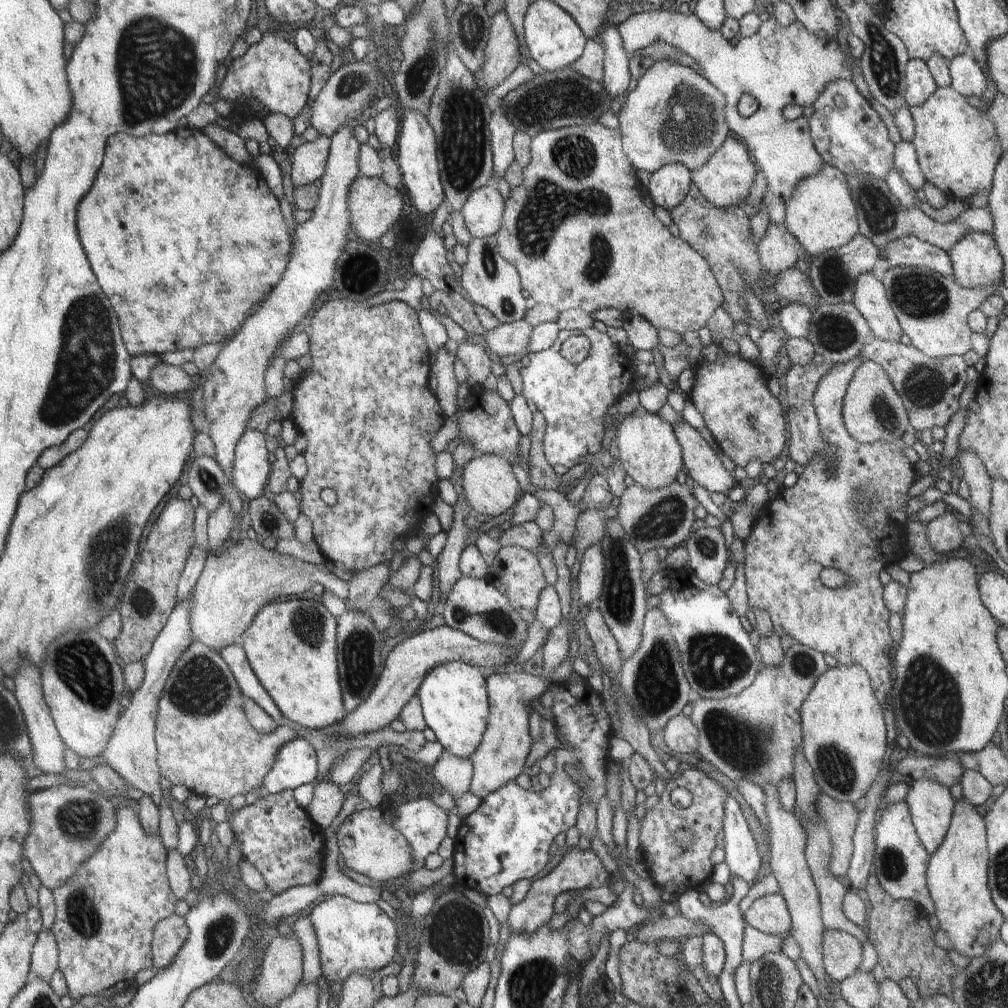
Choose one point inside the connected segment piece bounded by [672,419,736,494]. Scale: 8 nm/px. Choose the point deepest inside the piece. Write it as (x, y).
(701, 462)

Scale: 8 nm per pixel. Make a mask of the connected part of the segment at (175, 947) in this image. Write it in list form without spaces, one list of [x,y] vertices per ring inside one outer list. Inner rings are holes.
[[[172,915],[160,920],[153,930],[151,949],[153,952],[153,969],[164,970],[172,964],[180,947],[184,946],[188,938],[188,926],[184,918],[179,915]]]

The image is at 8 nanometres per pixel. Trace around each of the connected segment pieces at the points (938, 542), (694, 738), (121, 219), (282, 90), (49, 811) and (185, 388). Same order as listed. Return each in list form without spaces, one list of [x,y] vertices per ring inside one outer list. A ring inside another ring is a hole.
[[[946,511],[926,523],[928,542],[932,548],[936,548],[938,554],[948,554],[964,545],[964,536],[958,527],[960,519],[962,518],[958,519],[952,512]]]
[[[684,714],[670,718],[663,728],[665,744],[672,753],[694,754],[698,750],[698,728]]]
[[[183,126],[168,134],[151,134],[144,138],[132,138],[124,133],[110,136],[105,146],[104,162],[94,179],[94,184],[77,206],[77,231],[82,248],[88,258],[90,268],[94,270],[98,278],[100,288],[110,298],[110,304],[120,322],[124,346],[128,348],[127,351],[133,357],[142,356],[142,354],[160,356],[166,352],[193,350],[206,344],[224,342],[229,336],[232,338],[234,334],[242,330],[242,322],[250,314],[250,308],[266,298],[264,294],[268,294],[280,282],[286,270],[288,252],[290,252],[290,230],[286,230],[288,226],[280,214],[278,200],[272,196],[260,171],[252,170],[254,168],[252,166],[248,168],[248,164],[246,166],[234,164],[230,156],[224,156],[222,144],[214,144],[208,136],[203,134],[200,136],[200,134],[202,134],[201,131],[194,130],[190,126]]]
[[[268,31],[262,35],[260,42],[249,46],[244,56],[232,60],[218,92],[222,99],[230,101],[233,106],[243,102],[246,97],[251,100],[253,96],[268,114],[280,113],[295,119],[307,104],[310,87],[310,61],[300,54],[295,44]]]
[[[54,785],[30,793],[30,834],[24,840],[24,855],[42,886],[56,890],[66,884],[88,858],[100,850],[100,845],[116,830],[116,809],[105,794],[86,787]]]
[[[164,361],[158,362],[150,370],[149,378],[156,390],[167,395],[190,393],[194,389],[190,376],[182,368],[176,368]]]

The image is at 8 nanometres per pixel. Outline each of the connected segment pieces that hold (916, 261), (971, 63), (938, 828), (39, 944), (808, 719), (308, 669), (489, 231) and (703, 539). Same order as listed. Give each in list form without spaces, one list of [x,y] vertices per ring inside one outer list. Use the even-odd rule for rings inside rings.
[[[912,235],[889,242],[881,253],[881,259],[886,270],[894,267],[926,267],[948,278],[954,276],[949,253]]]
[[[962,54],[949,62],[952,86],[966,98],[978,96],[982,98],[988,80],[978,63],[971,57]]]
[[[917,780],[913,783],[908,788],[906,804],[910,808],[920,842],[931,855],[938,850],[946,836],[955,801],[950,795],[949,787],[943,784],[932,780]]]
[[[40,931],[31,954],[31,977],[52,980],[52,974],[59,969],[56,939],[51,932]]]
[[[838,664],[818,677],[799,710],[802,722],[802,750],[812,767],[814,780],[830,798],[840,802],[856,802],[864,798],[872,782],[878,778],[887,750],[886,723],[880,703],[874,696],[867,672],[857,664]]]
[[[293,599],[264,605],[242,633],[240,645],[287,721],[317,730],[346,716],[337,669],[337,620],[321,602]]]
[[[493,182],[474,190],[461,210],[470,234],[474,238],[495,236],[502,228],[505,204],[506,201]]]
[[[704,527],[690,533],[684,543],[688,549],[688,566],[701,584],[718,585],[728,566],[729,551],[721,529]]]

